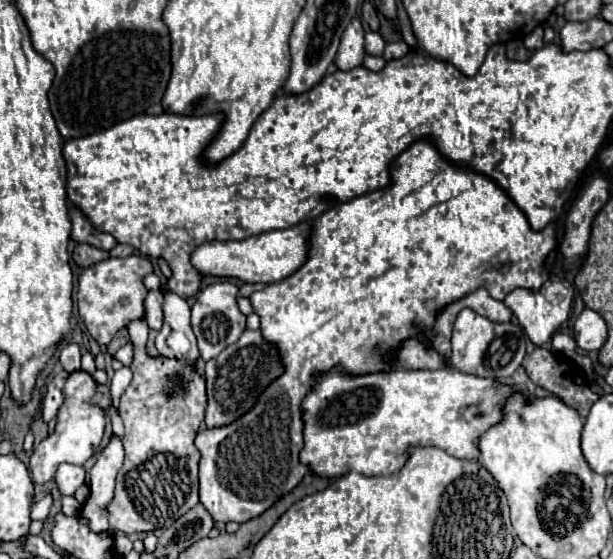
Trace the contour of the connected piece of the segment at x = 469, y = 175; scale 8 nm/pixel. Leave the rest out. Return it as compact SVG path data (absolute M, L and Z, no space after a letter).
M419 139L409 149L405 149L401 155L397 155L391 163L389 173L391 173L391 183L383 189L377 189L373 193L355 197L351 201L339 201L337 203L337 201L331 199L333 205L311 223L311 233L309 233L309 241L307 241L307 245L309 245L307 261L293 275L285 277L283 281L265 285L265 289L255 291L249 297L249 301L253 305L253 311L261 319L263 339L267 339L269 343L275 343L275 347L279 351L279 357L283 359L283 375L279 375L279 379L275 379L275 383L271 383L271 387L267 387L267 391L261 391L259 399L255 401L255 407L251 407L251 411L247 411L247 415L243 415L243 419L235 419L235 423L229 423L227 427L203 429L195 437L195 445L201 453L201 465L199 465L199 485L201 485L201 489L199 489L199 497L201 497L201 503L205 505L205 509L219 523L227 523L227 521L245 523L249 519L259 517L263 511L273 507L283 495L287 495L293 487L297 487L299 481L305 477L309 467L299 461L299 451L303 449L301 401L311 391L311 387L323 375L327 375L333 367L341 367L343 373L349 373L349 375L369 375L369 373L379 373L379 371L391 371L391 369L395 369L395 347L399 347L399 343L403 343L403 339L415 337L419 341L425 341L427 347L433 347L427 339L427 333L433 329L435 317L447 305L471 295L479 287L485 287L491 293L491 297L495 297L499 301L503 301L505 295L509 291L513 291L515 287L527 287L527 289L537 291L549 279L551 271L555 269L557 253L559 253L557 251L559 241L557 241L557 233L555 233L555 223L549 223L543 231L533 231L525 213L515 205L515 201L511 197L507 197L507 193L493 179L489 179L487 175L477 173L469 167L459 167L459 165L447 161L429 139Z

